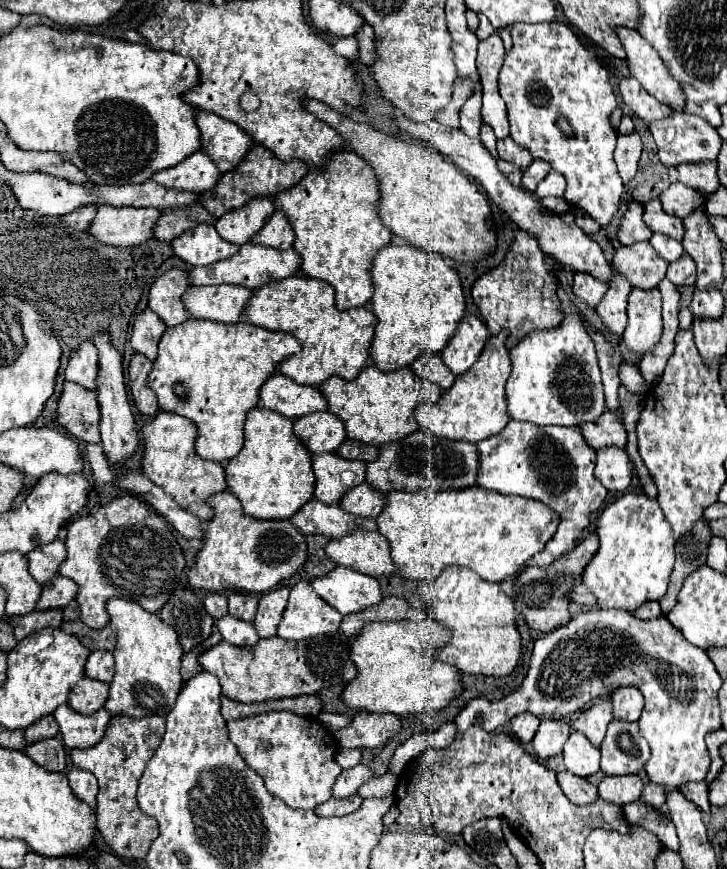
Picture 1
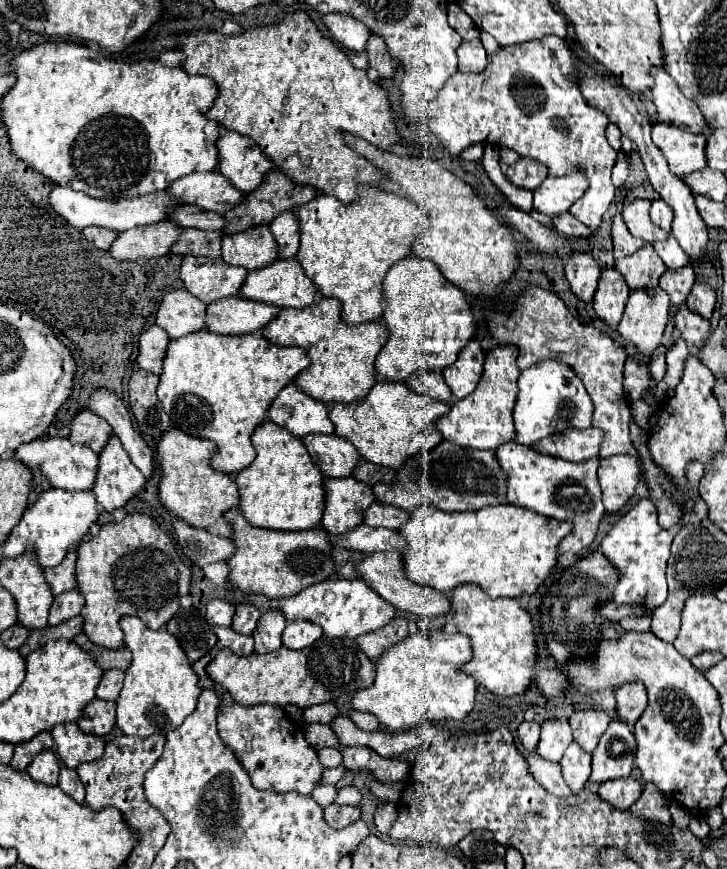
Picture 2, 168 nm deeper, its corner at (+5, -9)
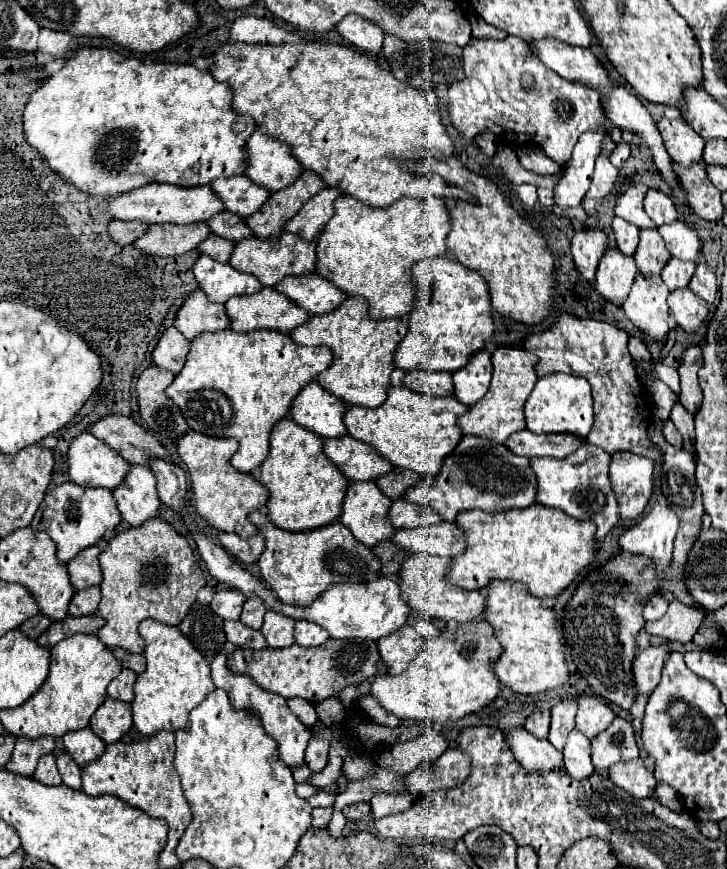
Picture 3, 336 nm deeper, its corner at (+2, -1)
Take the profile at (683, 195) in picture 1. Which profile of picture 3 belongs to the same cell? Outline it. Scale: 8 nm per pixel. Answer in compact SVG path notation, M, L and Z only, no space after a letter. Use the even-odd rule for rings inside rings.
M650 189L644 197L644 211L648 213L648 217L660 227L660 225L666 225L666 223L672 223L678 219L678 213L676 213L676 207L674 207L674 201L664 195L662 191L656 191L656 189Z

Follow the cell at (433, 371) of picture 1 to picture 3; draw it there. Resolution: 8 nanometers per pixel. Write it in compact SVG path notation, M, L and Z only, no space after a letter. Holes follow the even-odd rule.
M412 371L404 375L402 385L430 397L448 397L454 391L452 373L444 371Z

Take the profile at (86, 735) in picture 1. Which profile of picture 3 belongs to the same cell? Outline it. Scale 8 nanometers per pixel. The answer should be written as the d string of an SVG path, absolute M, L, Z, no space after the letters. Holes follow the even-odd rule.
M90 727L80 729L80 731L70 731L70 733L64 735L62 739L64 739L66 753L68 753L80 767L96 761L96 759L104 753L104 749L106 749L104 741L102 741L100 737L96 737Z

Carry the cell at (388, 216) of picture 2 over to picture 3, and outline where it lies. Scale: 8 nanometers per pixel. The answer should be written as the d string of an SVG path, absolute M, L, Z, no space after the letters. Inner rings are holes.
M342 195L334 203L334 217L330 219L328 227L318 237L318 265L316 273L330 283L334 283L340 291L346 291L350 297L364 297L370 305L370 317L376 319L392 319L392 317L406 317L410 315L416 299L416 285L412 281L410 269L414 263L442 257L446 255L446 237L450 233L450 215L444 199L426 197L426 199L408 199L402 197L390 207L374 209L370 205L360 203L354 197Z

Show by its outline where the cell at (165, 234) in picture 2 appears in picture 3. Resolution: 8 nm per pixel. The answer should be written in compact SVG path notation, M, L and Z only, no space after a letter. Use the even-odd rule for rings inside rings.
M206 223L192 225L152 225L140 239L134 241L134 247L140 247L148 255L158 257L176 257L184 255L198 247L212 233Z

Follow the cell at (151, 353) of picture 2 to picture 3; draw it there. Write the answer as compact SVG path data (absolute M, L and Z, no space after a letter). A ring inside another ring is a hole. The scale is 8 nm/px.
M170 327L160 337L160 343L152 353L152 361L166 371L180 373L180 367L184 367L184 359L188 355L188 347L190 341L176 327Z

